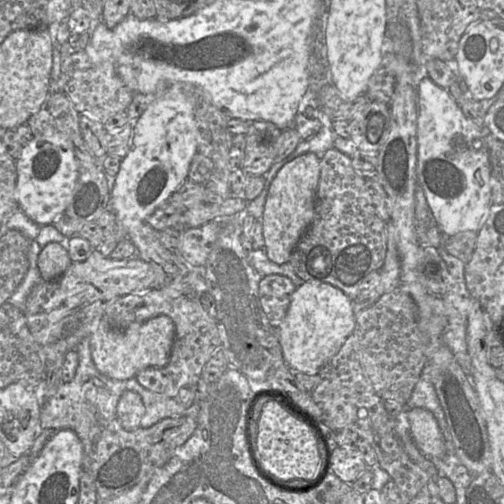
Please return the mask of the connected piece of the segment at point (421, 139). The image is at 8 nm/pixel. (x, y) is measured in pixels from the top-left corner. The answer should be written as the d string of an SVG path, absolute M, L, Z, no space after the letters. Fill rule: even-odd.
M429 77L418 82L417 92L416 174L434 222L445 237L465 231L478 233L491 205L491 163L485 128L469 120L449 91Z

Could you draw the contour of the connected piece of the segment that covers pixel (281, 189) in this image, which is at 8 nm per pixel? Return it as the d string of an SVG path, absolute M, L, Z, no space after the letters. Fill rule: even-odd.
M307 152L285 163L272 180L262 215L263 237L268 258L276 264L290 260L299 239L314 217L321 155Z

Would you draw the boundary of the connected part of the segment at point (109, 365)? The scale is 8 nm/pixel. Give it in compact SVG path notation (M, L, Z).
M159 315L118 330L105 317L89 338L92 360L98 372L110 379L127 380L146 368L167 365L175 339L175 325L170 317Z

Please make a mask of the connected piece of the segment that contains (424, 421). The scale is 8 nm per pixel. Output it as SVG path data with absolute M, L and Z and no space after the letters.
M423 408L405 409L404 421L418 449L429 459L442 459L446 441L434 415Z

